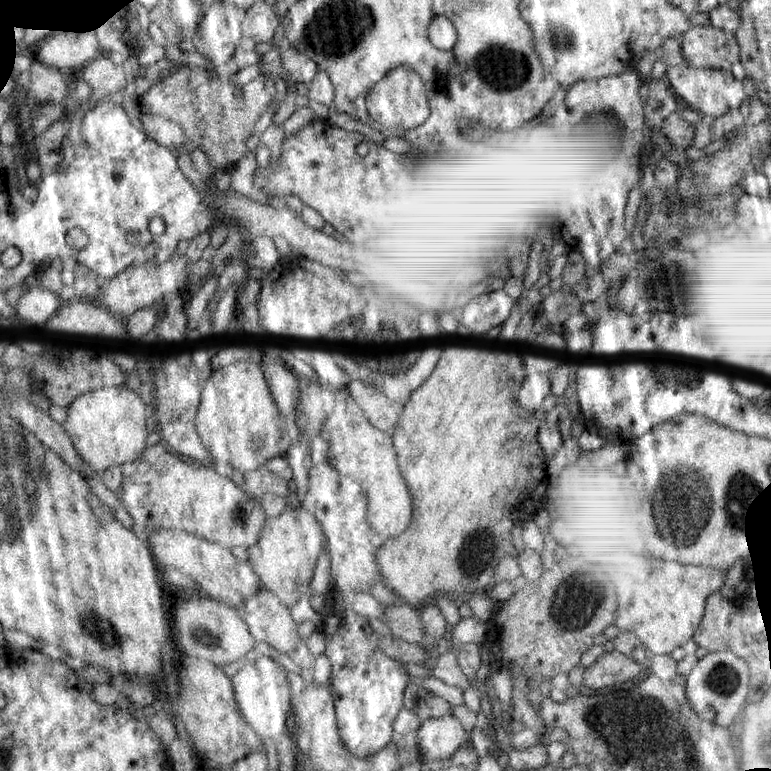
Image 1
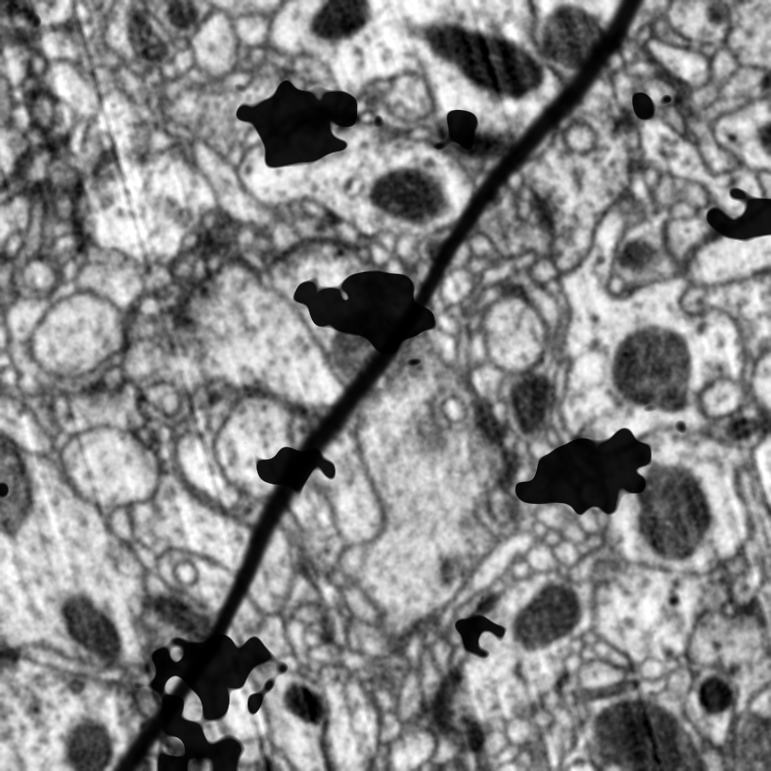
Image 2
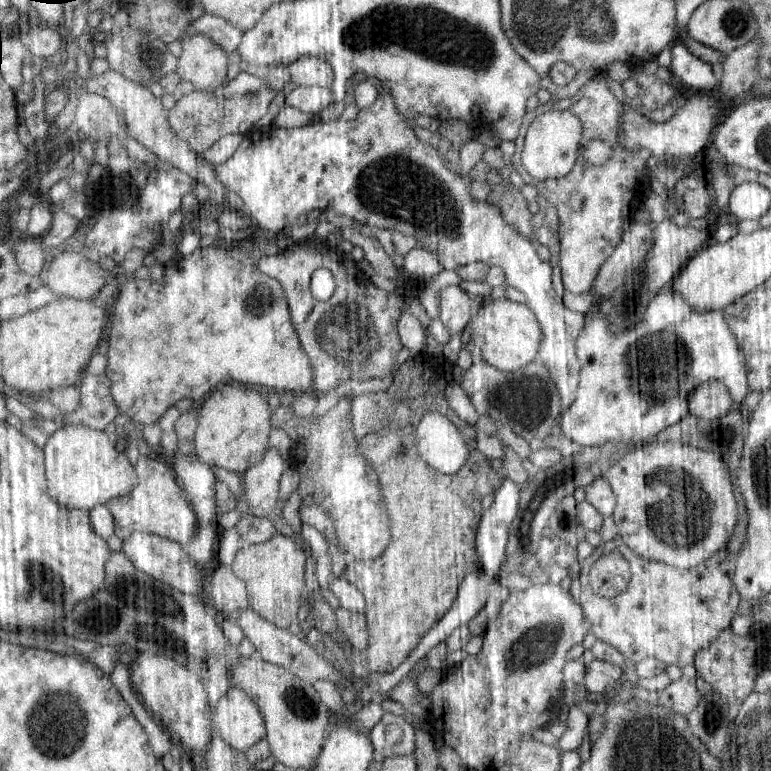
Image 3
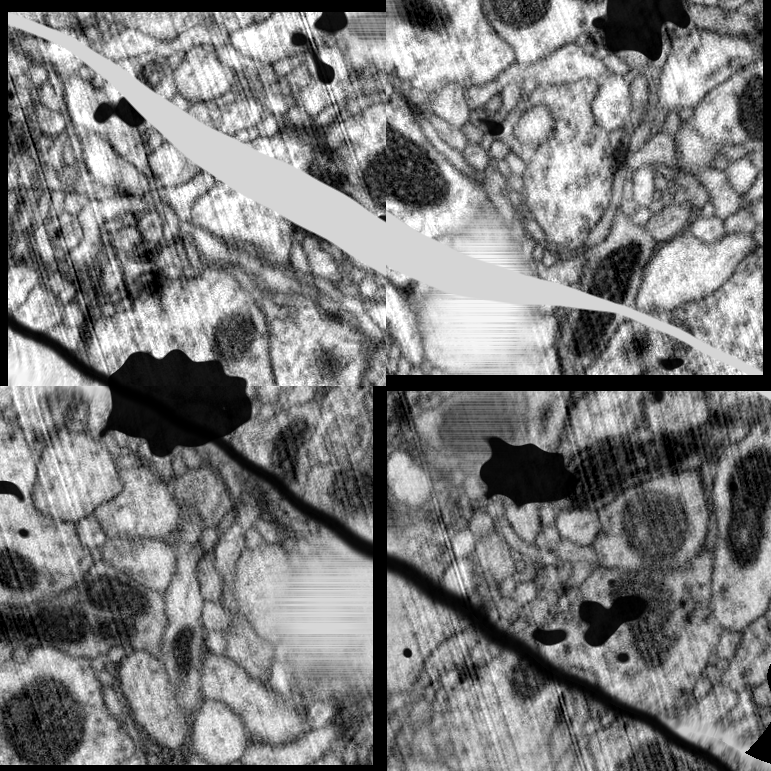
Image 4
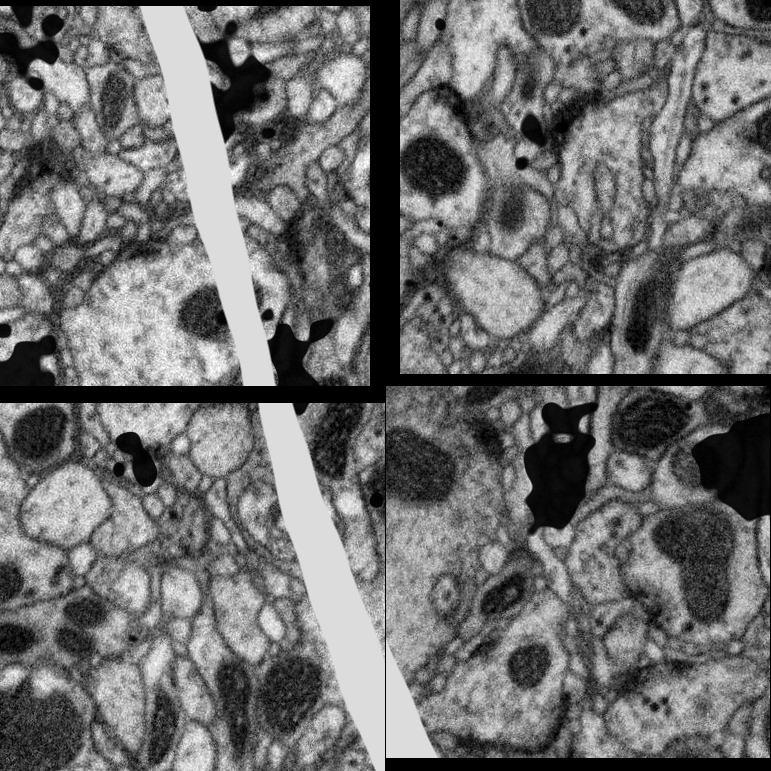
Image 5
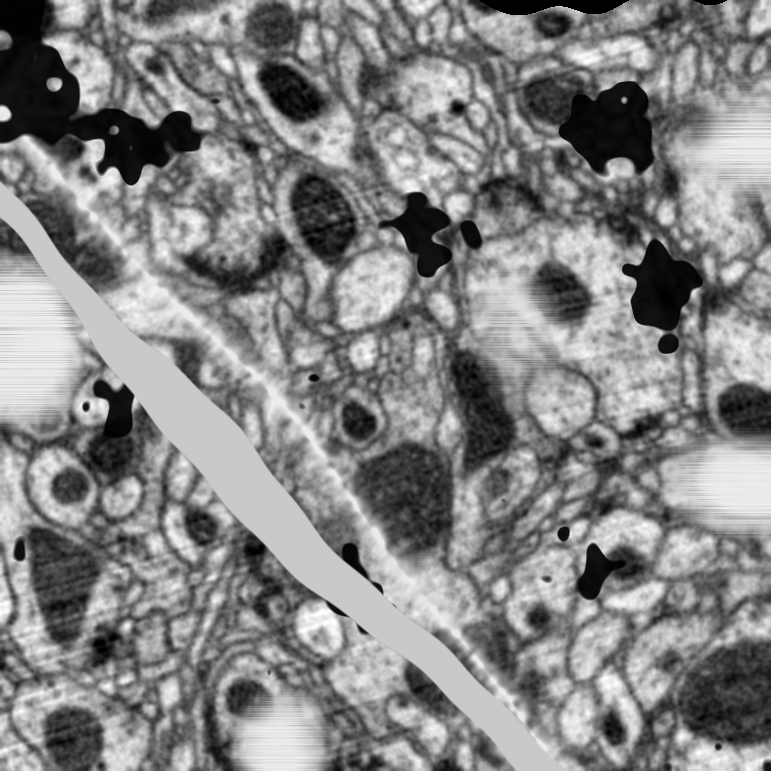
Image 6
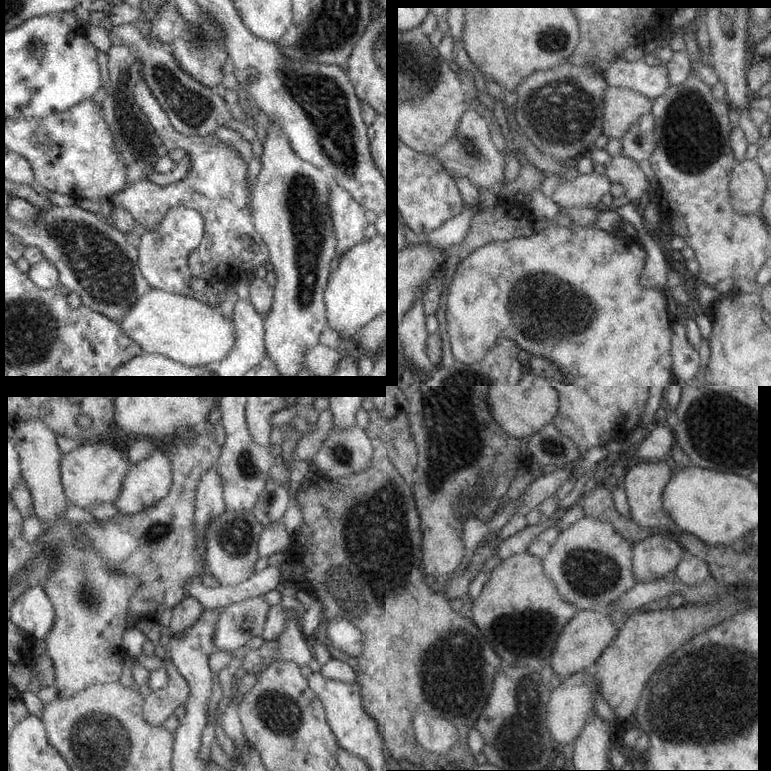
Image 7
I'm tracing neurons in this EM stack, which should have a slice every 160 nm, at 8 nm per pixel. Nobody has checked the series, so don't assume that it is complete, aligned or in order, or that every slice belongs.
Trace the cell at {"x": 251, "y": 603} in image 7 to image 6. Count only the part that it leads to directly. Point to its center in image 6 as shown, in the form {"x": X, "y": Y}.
{"x": 182, "y": 628}

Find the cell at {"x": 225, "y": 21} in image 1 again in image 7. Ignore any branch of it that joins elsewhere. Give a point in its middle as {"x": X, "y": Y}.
{"x": 622, "y": 108}

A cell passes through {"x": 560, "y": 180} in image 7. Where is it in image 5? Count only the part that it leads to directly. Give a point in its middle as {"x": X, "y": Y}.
{"x": 115, "y": 178}

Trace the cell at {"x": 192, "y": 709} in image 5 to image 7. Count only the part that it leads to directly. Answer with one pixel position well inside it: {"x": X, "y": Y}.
{"x": 583, "y": 640}

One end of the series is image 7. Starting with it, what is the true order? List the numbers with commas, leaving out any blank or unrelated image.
7, 6, 5, 4, 3, 2, 1

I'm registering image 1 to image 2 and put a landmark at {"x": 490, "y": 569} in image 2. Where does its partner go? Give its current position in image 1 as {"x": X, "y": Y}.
{"x": 502, "y": 566}

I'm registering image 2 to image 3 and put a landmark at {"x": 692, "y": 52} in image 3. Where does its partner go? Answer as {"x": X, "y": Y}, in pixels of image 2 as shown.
{"x": 672, "y": 39}

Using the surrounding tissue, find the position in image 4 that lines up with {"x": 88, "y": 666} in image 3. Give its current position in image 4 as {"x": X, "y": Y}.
{"x": 79, "y": 674}

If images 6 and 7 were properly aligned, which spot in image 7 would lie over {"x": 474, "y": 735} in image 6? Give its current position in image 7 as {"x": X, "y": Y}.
{"x": 476, "y": 732}

